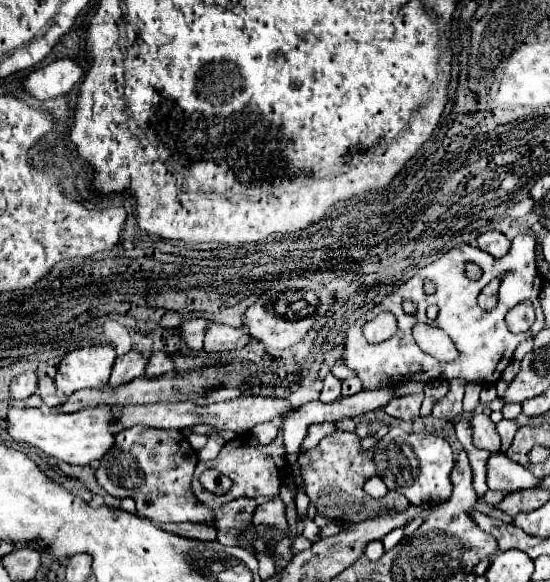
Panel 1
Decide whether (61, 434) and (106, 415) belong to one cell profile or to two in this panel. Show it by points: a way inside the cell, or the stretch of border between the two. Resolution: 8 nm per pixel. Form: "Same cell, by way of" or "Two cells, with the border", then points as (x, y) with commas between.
Same cell, by way of (87, 430)

